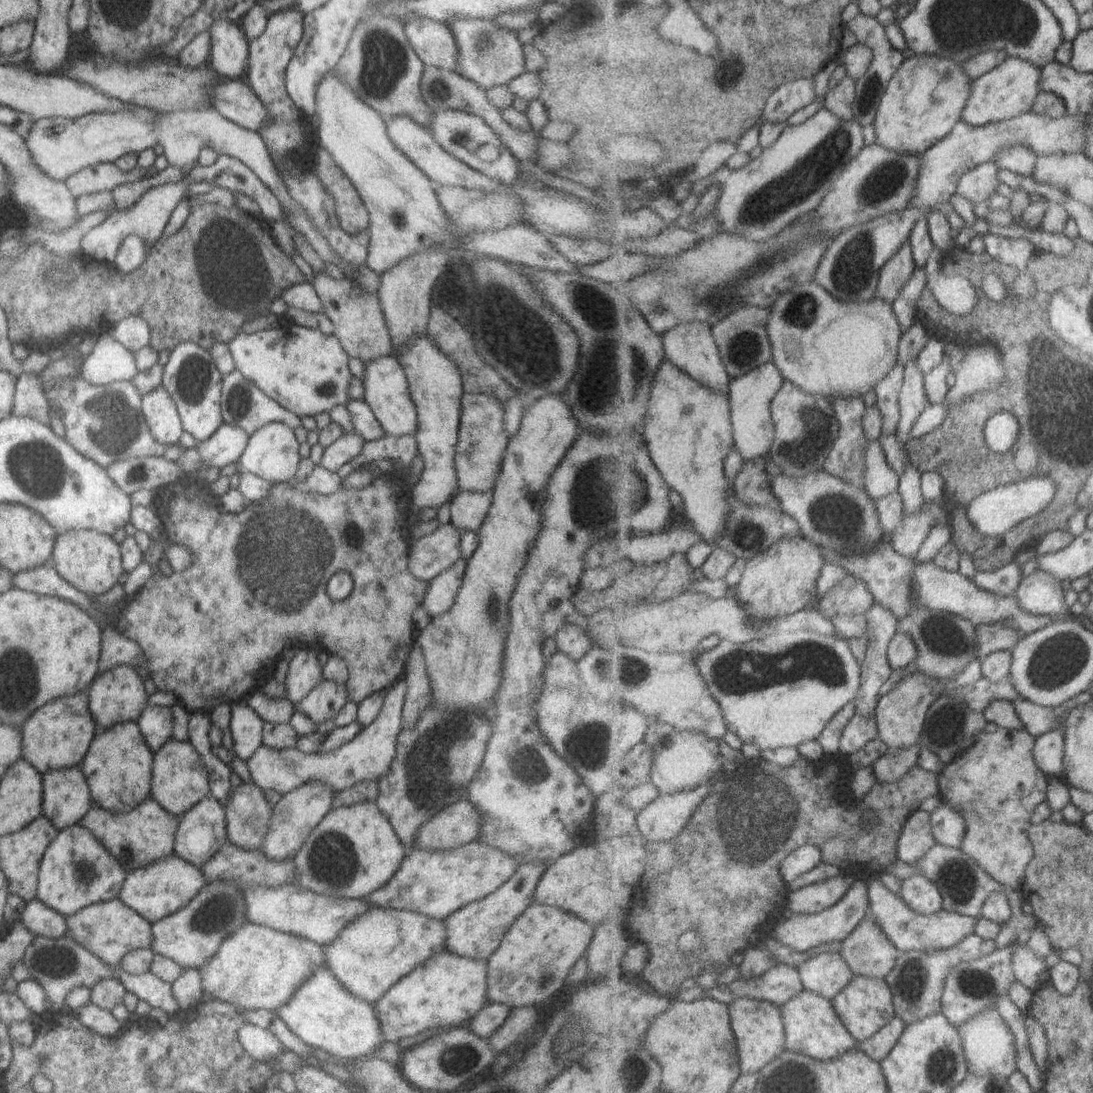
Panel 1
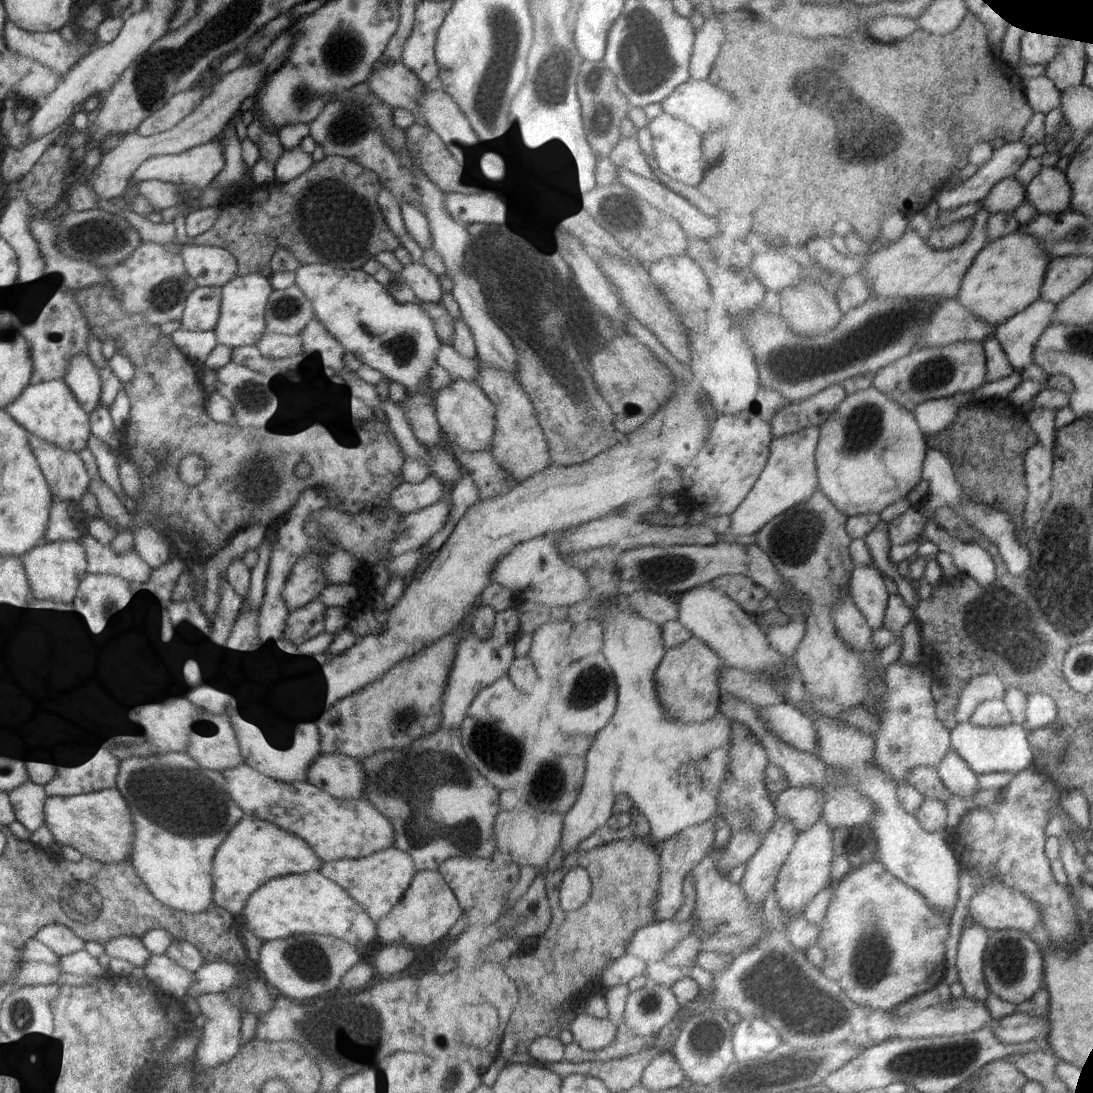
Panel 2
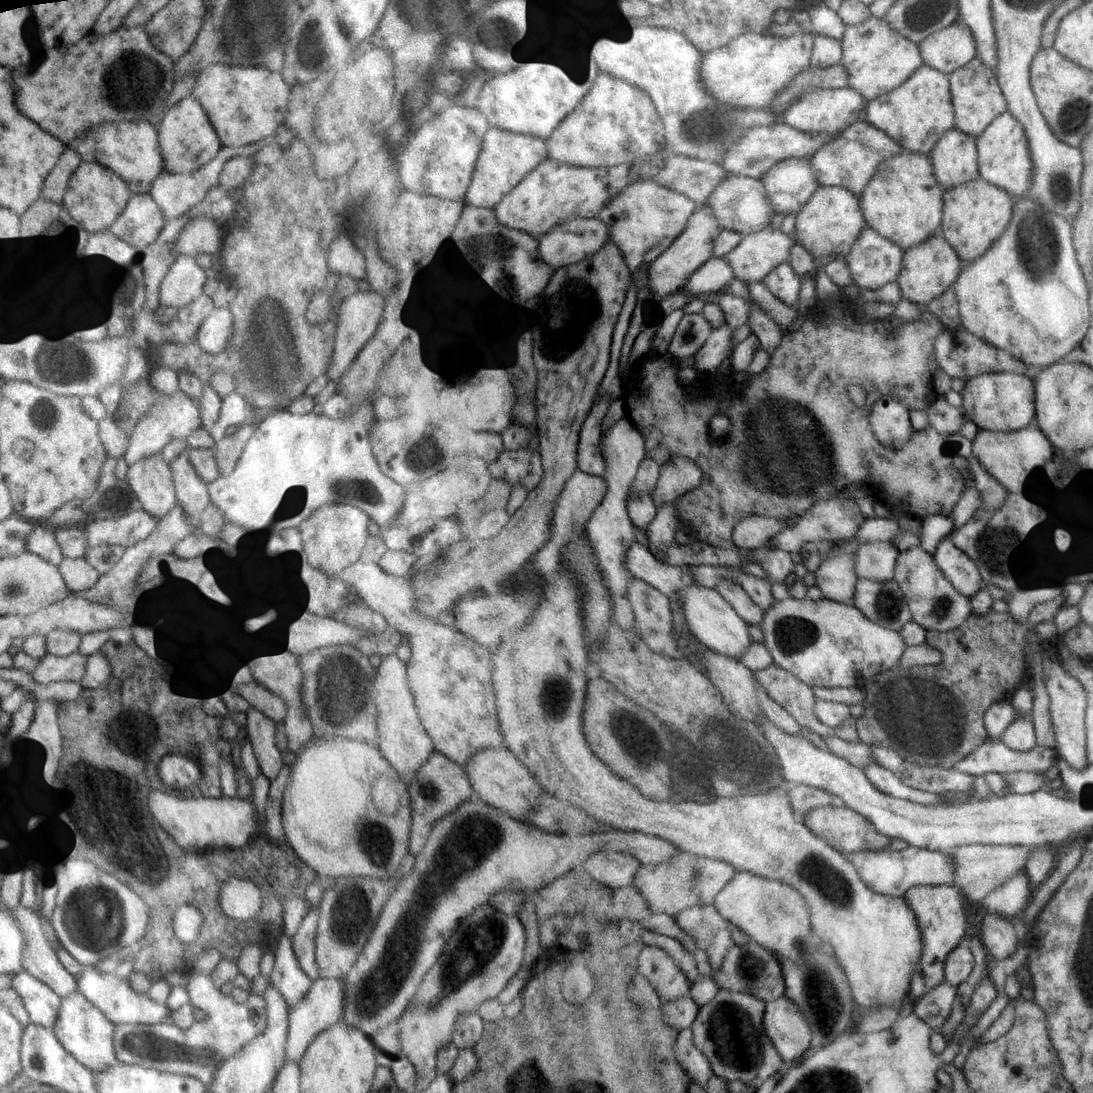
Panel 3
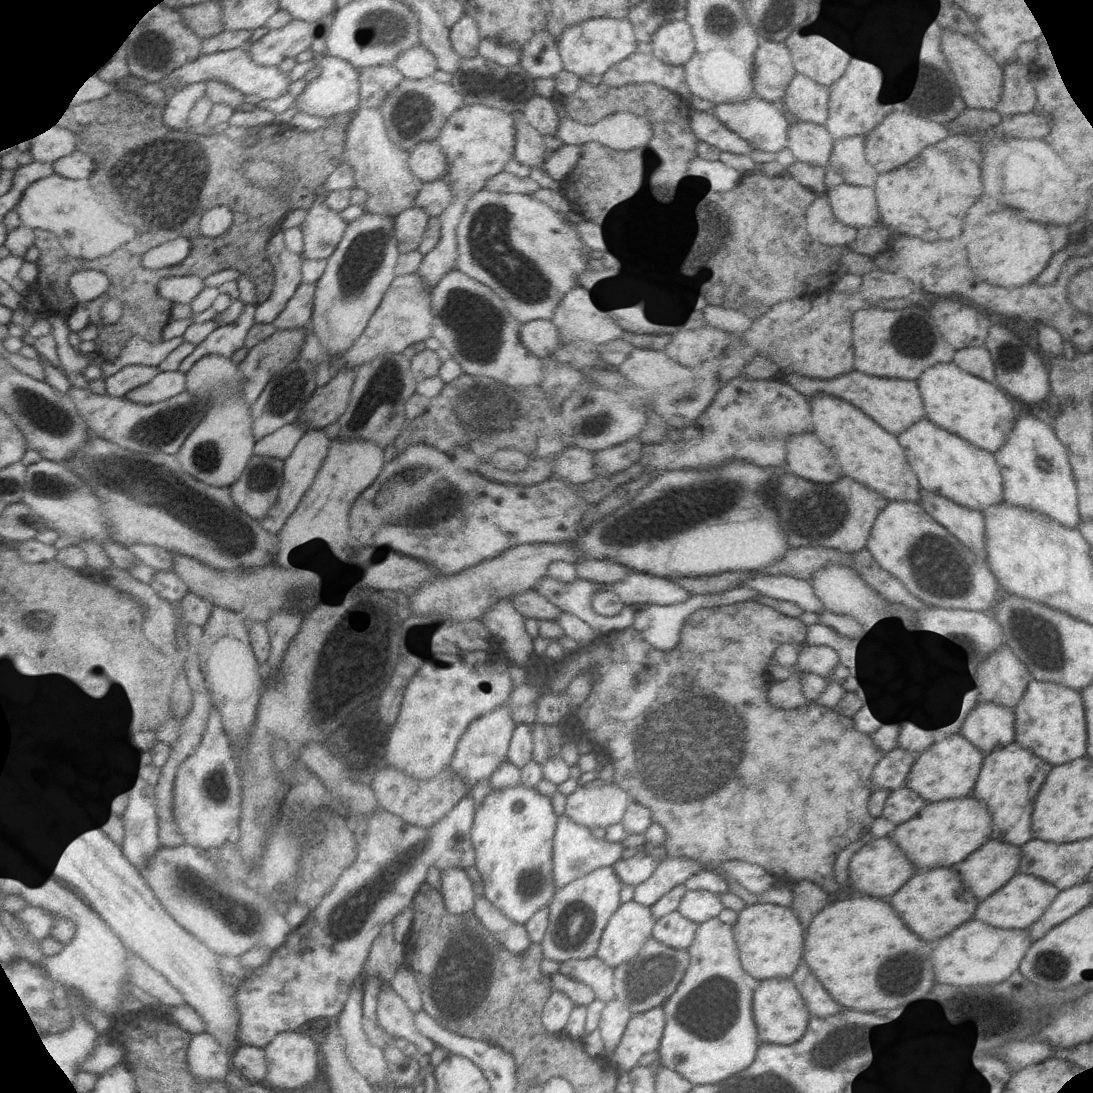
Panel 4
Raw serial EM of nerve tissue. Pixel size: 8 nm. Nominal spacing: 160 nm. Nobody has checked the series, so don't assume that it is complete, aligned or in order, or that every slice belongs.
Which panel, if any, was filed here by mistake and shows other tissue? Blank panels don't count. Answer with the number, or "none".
none

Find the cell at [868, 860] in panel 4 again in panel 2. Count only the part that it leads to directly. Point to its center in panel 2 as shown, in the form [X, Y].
[52, 572]

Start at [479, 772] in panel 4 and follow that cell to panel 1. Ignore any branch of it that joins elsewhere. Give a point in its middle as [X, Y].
[387, 392]

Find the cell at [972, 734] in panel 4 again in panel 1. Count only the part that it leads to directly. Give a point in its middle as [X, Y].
[200, 832]

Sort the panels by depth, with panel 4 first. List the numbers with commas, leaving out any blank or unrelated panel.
4, 1, 3, 2

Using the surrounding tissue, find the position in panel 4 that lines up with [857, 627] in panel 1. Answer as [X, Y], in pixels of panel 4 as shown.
[442, 218]

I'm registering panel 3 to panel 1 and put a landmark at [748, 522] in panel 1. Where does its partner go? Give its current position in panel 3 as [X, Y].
[367, 614]

